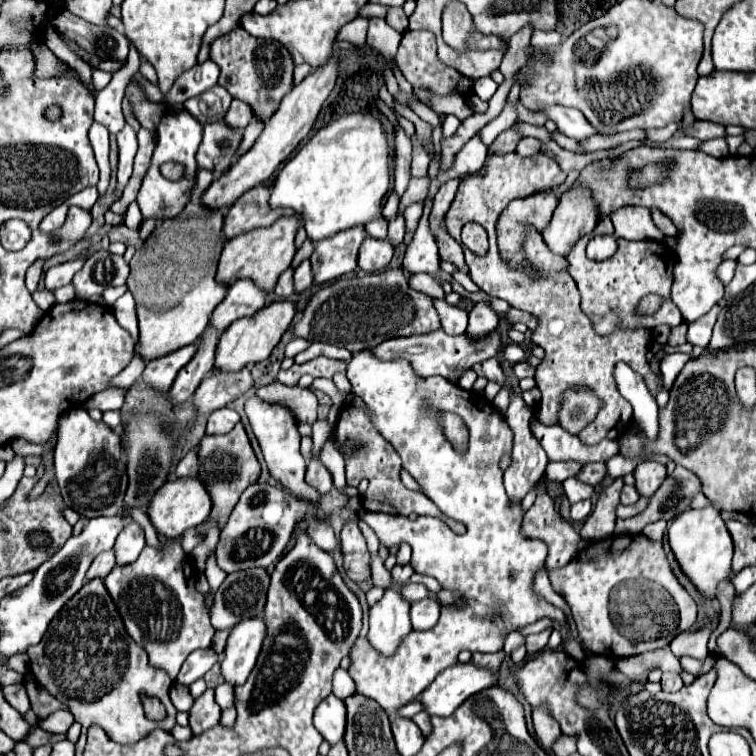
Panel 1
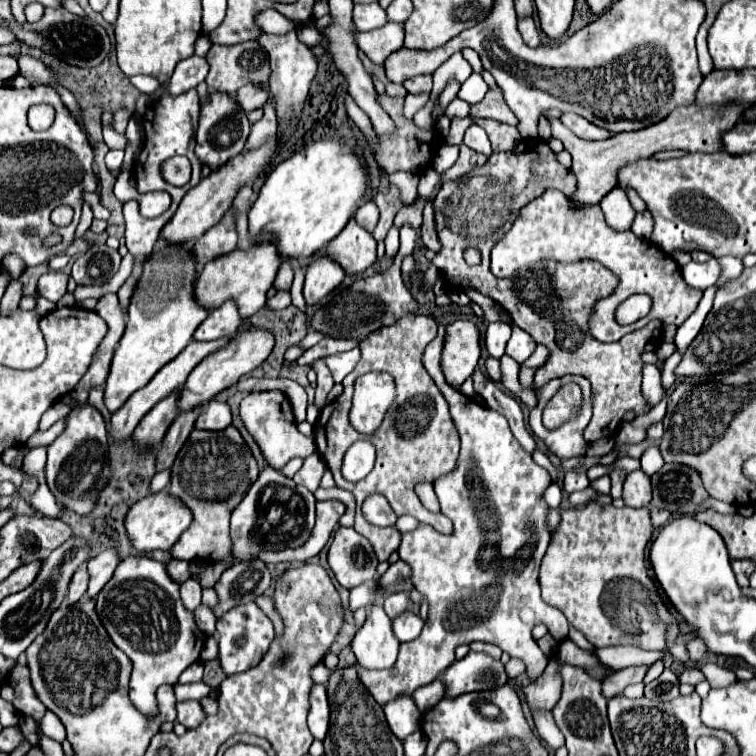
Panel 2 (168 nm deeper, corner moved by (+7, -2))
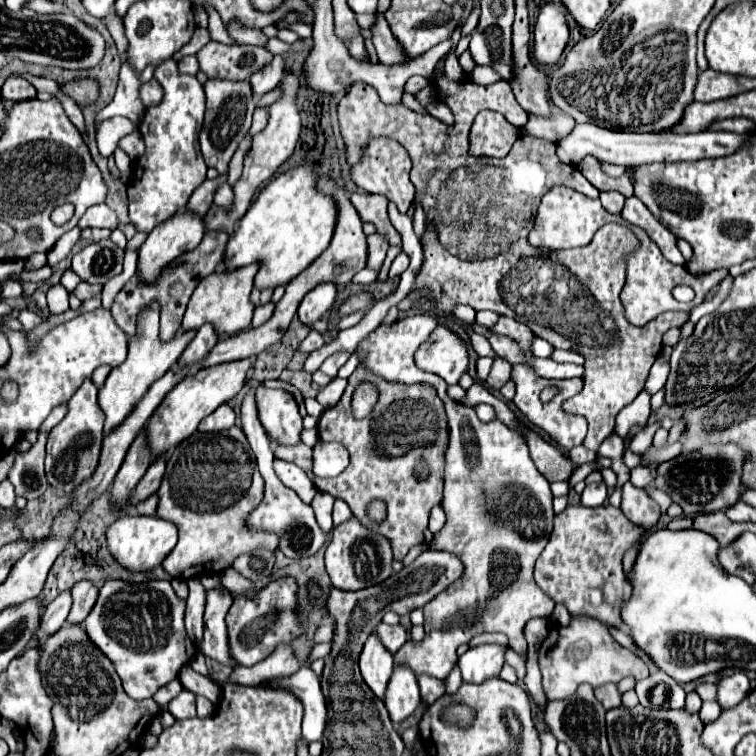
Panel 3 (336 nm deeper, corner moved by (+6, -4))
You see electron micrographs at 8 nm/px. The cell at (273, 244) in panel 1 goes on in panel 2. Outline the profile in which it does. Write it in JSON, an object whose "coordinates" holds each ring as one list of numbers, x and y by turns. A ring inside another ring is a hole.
{"coordinates":[[272,242,254,244,248,250,234,250,234,252,218,258,218,260,212,260,204,266,202,274,196,280,194,298,208,312,220,308,226,300,236,300,240,318,248,320,252,314,256,314,260,308,264,308,266,292,276,278,280,262,282,262,280,254,276,252,276,246]]}

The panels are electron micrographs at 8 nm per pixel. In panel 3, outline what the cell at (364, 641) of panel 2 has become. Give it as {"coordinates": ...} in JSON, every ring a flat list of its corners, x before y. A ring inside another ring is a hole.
{"coordinates":[[375,632,367,638,363,646,359,668,361,668,361,676,367,682,367,686,375,692,375,696,383,698,387,682,393,672,393,654,389,654,389,650,381,646,381,640,377,638]]}

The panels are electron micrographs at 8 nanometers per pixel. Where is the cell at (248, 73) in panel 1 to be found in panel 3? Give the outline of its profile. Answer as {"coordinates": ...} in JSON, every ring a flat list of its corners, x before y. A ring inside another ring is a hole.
{"coordinates":[[209,42,197,52,197,60,207,78,241,82,249,80,261,66,267,66,269,60,273,60,273,54,261,46,227,46]]}

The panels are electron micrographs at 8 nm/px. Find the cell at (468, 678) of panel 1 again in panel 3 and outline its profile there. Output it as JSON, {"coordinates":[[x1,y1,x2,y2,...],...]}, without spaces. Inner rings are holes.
{"coordinates":[[483,644,469,648,459,658,459,668,465,684,481,684,489,678,499,678,503,668,505,646,499,644]]}

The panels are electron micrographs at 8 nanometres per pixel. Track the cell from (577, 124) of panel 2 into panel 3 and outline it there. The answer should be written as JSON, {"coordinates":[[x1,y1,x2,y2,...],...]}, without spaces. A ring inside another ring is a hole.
{"coordinates":[[593,122,577,124,573,132,557,144,557,156,566,164,577,164,587,154,601,158,609,164,623,164,627,168,651,164,651,162,681,162,681,160,701,160,701,158,721,158,737,152,749,134,735,134,735,132,715,132,705,130,697,134,637,134,637,132,621,132,621,130,607,130]]}

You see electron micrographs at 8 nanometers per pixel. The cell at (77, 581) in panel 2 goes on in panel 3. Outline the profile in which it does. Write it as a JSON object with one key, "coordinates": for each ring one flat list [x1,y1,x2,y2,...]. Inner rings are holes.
{"coordinates":[[65,590,65,592,61,592,61,594,45,608,43,618,41,618,41,632,39,632,39,636,49,636,49,634,57,632,57,630,65,624,71,602,73,602,71,590]]}

